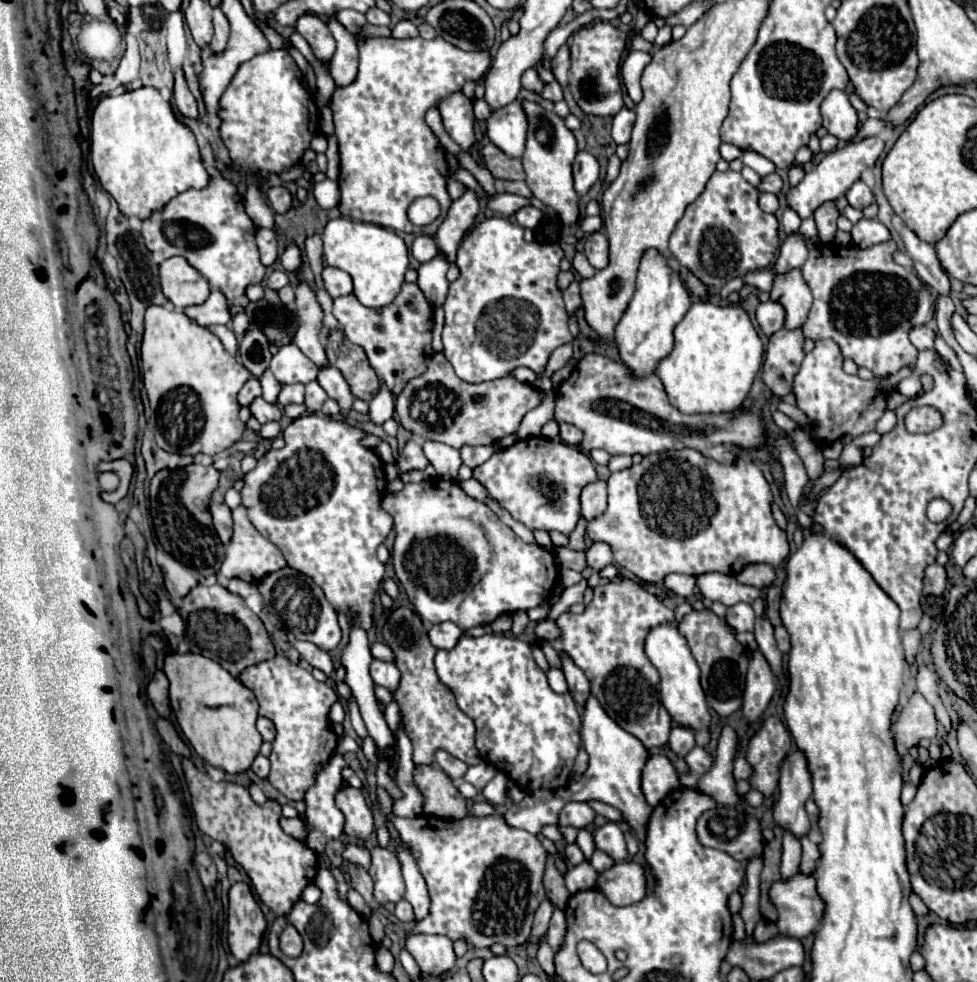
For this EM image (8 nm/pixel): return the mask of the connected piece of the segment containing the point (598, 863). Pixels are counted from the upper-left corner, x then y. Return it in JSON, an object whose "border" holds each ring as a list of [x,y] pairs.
{"border":[[[595,850],[595,854],[591,856],[591,866],[597,870],[597,872],[605,872],[605,870],[609,870],[611,866],[613,866],[615,862],[603,852],[603,850]]]}

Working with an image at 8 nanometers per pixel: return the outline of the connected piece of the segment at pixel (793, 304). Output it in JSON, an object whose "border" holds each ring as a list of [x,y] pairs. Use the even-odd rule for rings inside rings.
{"border":[[[793,268],[785,274],[777,274],[771,290],[771,300],[781,302],[787,310],[785,328],[803,326],[811,308],[811,290],[801,274],[801,268]]]}

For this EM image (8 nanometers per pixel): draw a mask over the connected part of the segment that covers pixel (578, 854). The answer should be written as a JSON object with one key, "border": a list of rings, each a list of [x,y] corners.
{"border":[[[569,844],[569,846],[565,848],[565,860],[567,860],[571,866],[577,866],[577,864],[581,864],[581,862],[585,860],[585,856],[583,856],[583,852],[579,850],[577,844]]]}

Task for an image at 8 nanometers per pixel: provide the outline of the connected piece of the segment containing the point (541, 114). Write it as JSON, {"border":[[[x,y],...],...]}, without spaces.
{"border":[[[523,100],[523,108],[529,120],[527,146],[521,156],[527,174],[527,186],[531,188],[535,198],[539,198],[547,208],[553,208],[559,214],[563,226],[575,226],[579,222],[579,196],[573,188],[573,174],[571,174],[571,164],[577,154],[575,136],[565,126],[563,118],[559,118],[553,112],[547,112],[539,104]]]}

